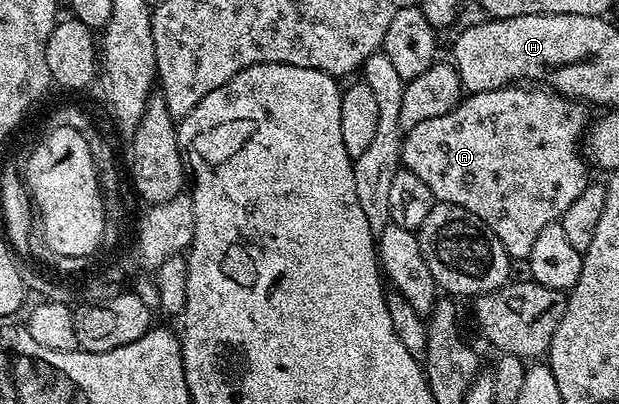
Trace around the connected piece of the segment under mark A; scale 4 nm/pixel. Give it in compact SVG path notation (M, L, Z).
M507 86L487 92L472 92L459 100L458 105L448 114L428 118L408 129L403 138L401 167L407 168L422 178L428 184L435 201L443 204L455 204L468 209L472 214L476 214L476 218L484 221L492 230L492 234L496 234L496 238L500 238L500 242L507 254L510 255L511 261L522 260L522 262L526 262L530 259L532 245L536 243L540 230L544 230L544 226L561 221L564 210L568 210L568 206L572 206L572 202L576 202L576 198L580 198L580 194L584 194L586 189L588 164L584 159L583 149L580 147L592 120L592 116L589 116L586 111L588 108L585 103L571 100L545 86Z

